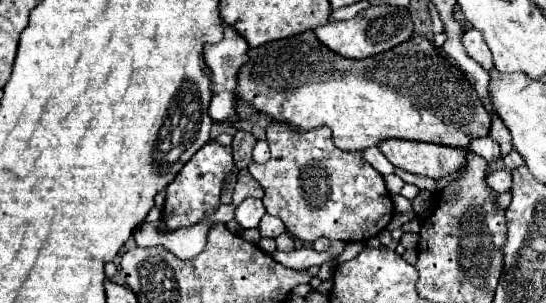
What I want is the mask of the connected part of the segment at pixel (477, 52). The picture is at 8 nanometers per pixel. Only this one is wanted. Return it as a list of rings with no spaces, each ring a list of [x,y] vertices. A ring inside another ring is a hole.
[[[469,26],[469,28],[465,30],[465,34],[463,34],[463,46],[465,46],[465,52],[467,52],[475,62],[479,62],[485,70],[493,68],[491,52],[489,52],[489,48],[487,48],[487,44],[485,44],[485,40],[483,40],[483,36],[481,36],[481,32],[479,32],[477,28]]]

